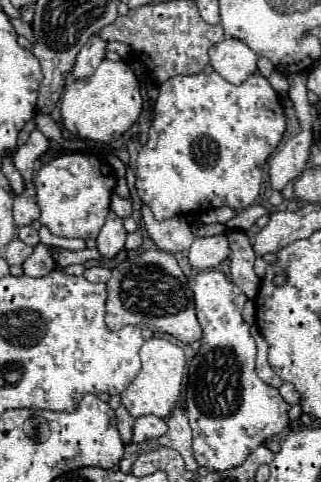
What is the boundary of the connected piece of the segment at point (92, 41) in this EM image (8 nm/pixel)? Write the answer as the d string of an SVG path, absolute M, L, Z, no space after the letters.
M91 36L87 40L87 44L81 48L81 52L77 54L77 62L75 62L75 68L73 68L73 76L75 78L89 78L97 66L101 64L101 60L105 58L105 52L107 52L107 42L101 38L101 36Z

